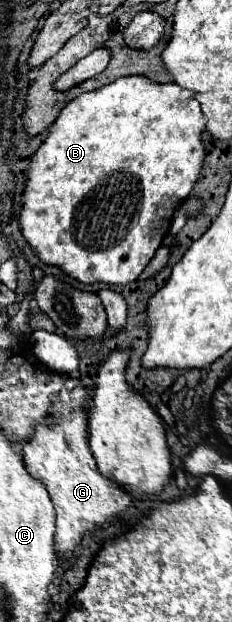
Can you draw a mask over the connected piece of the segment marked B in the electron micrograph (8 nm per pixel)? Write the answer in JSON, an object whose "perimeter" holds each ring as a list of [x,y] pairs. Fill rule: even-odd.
{"perimeter":[[[125,76],[117,78],[117,82],[111,82],[103,88],[83,92],[75,100],[71,100],[55,120],[55,124],[49,128],[47,140],[41,144],[41,148],[33,154],[33,160],[29,164],[27,172],[27,188],[23,194],[23,210],[19,216],[19,224],[23,230],[25,240],[37,250],[39,258],[45,264],[55,264],[59,266],[65,274],[71,278],[83,282],[83,284],[93,284],[93,282],[105,282],[105,284],[129,284],[139,278],[143,268],[149,264],[153,258],[155,250],[161,246],[165,234],[169,232],[171,218],[183,204],[183,200],[191,194],[201,168],[203,160],[207,156],[201,134],[205,130],[205,116],[201,114],[199,102],[193,98],[191,90],[183,90],[179,84],[157,84],[145,76]]]}

